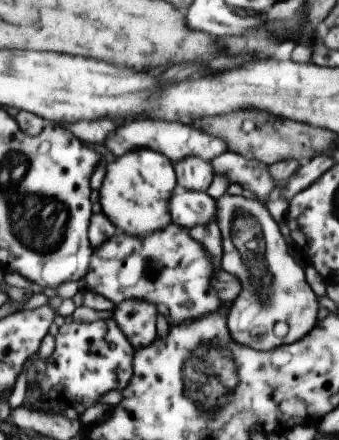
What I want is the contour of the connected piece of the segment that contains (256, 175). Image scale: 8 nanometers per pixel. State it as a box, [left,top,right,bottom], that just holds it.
[208,152,275,206]

